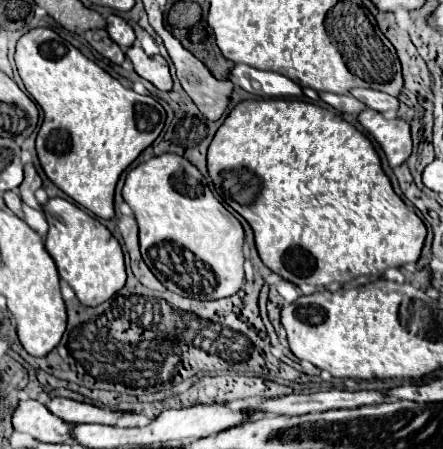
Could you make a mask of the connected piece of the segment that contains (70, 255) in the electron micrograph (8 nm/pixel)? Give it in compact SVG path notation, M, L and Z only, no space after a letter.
M54 197L42 207L46 221L50 225L46 235L46 251L52 255L60 280L74 289L76 297L82 305L96 307L108 301L114 293L118 293L126 283L124 255L120 243L112 237L112 233L90 213L80 209L68 199Z

